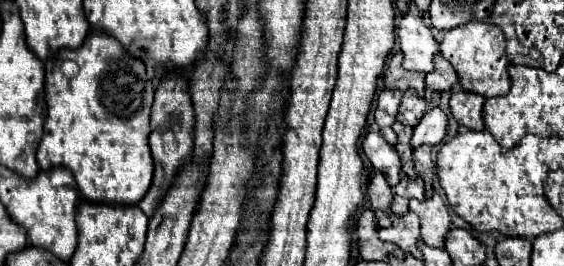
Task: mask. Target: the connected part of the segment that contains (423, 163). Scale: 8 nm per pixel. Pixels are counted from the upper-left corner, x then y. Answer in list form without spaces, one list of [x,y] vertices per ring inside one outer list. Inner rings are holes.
[[[421,145],[413,151],[413,161],[415,161],[415,171],[417,175],[425,181],[427,191],[431,191],[431,183],[435,177],[435,165],[431,159],[431,147],[429,145]]]

